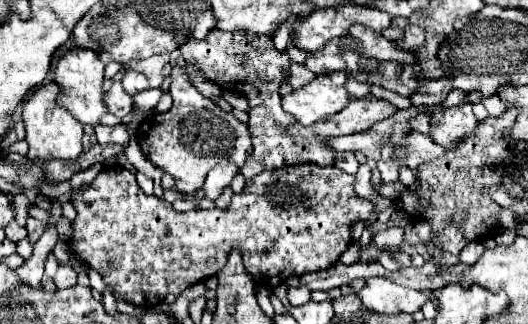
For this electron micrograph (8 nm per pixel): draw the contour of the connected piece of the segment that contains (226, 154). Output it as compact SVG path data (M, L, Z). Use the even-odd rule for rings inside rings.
M179 65L171 71L169 93L173 97L173 107L167 113L157 113L147 117L137 129L137 143L143 155L167 171L175 179L175 189L183 195L191 195L203 187L207 171L213 169L219 161L245 161L251 155L251 135L249 127L241 123L231 111L223 111L213 101L203 97L185 75L185 69Z

